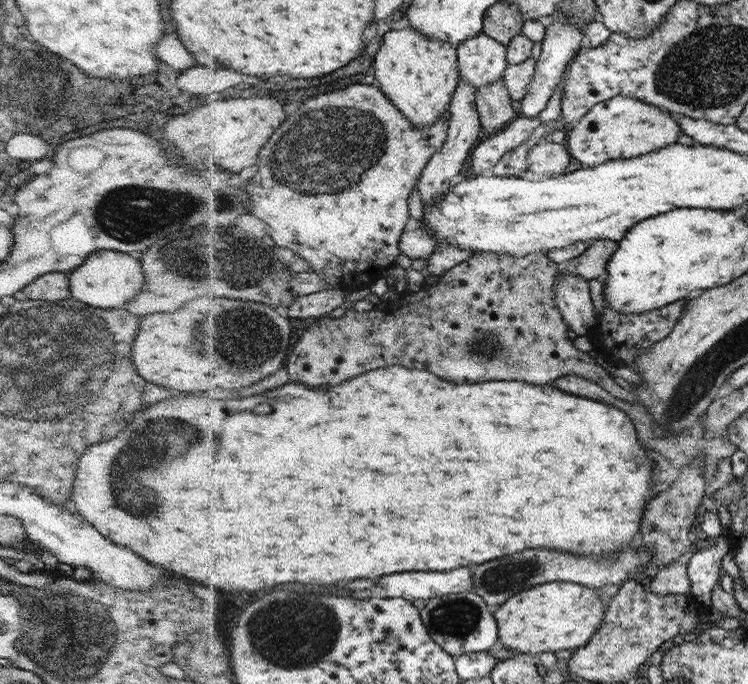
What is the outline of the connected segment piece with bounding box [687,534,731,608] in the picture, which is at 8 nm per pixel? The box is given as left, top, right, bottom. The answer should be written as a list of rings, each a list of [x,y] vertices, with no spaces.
[[[721,534],[710,547],[702,545],[689,560],[687,574],[691,582],[690,595],[703,607],[711,606],[712,588],[720,583],[724,574],[722,558],[731,552],[727,535]]]

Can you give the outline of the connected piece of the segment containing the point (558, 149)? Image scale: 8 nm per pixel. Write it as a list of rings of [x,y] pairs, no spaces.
[[[542,140],[529,149],[529,170],[544,178],[564,175],[566,166],[572,162],[568,151],[566,145]]]

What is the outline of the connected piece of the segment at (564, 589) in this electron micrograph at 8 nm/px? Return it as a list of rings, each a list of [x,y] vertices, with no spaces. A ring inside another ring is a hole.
[[[547,582],[514,594],[510,602],[494,613],[498,623],[499,646],[520,654],[575,650],[588,644],[597,634],[604,618],[604,604],[596,592],[575,582]]]

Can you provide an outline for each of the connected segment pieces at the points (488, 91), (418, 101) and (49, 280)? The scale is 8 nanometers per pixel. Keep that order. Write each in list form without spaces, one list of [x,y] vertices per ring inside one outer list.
[[[503,78],[478,89],[475,102],[482,126],[481,137],[496,134],[518,116],[516,103],[510,98]]]
[[[411,25],[402,30],[392,30],[379,50],[375,76],[376,83],[416,128],[428,128],[451,112],[454,90],[457,90],[461,76],[457,47],[450,42],[429,40]]]
[[[46,273],[30,282],[25,287],[25,292],[30,299],[56,301],[68,298],[70,294],[70,282],[68,273]]]

